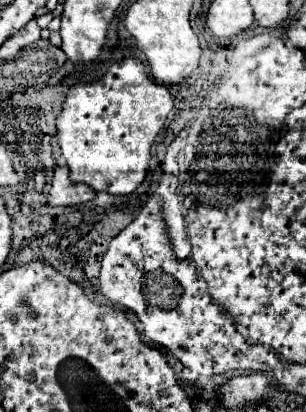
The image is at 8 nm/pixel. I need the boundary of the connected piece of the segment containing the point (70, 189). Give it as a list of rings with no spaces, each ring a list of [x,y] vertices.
[[[56,166],[52,190],[50,190],[50,196],[48,196],[50,206],[74,206],[74,204],[94,200],[94,196],[96,196],[96,192],[90,186],[70,182],[66,166]]]

